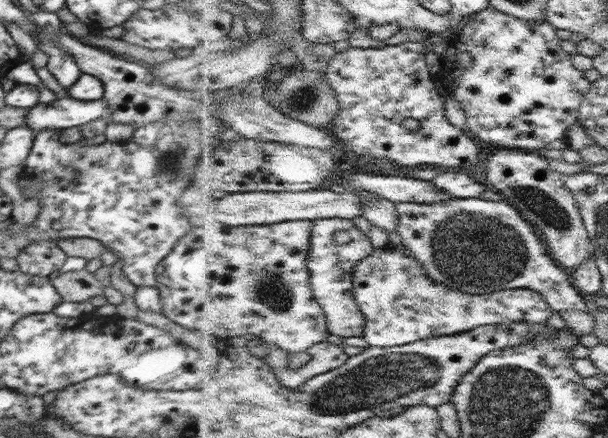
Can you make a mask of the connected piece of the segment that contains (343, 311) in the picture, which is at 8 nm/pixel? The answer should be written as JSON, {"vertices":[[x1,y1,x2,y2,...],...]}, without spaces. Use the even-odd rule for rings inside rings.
{"vertices":[[346,218,318,219,312,231,312,253,308,257,308,266,312,272,312,286,320,305,327,311,330,330,333,334,343,337,365,336,367,316,360,309,354,292,356,267,360,262,370,259,376,248,369,234,364,234,356,222],[338,232,346,232,351,242,340,244,336,240]]}

